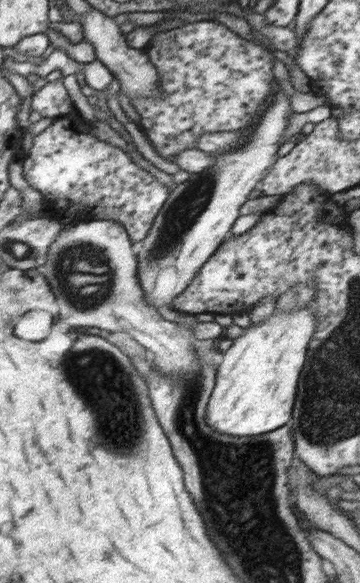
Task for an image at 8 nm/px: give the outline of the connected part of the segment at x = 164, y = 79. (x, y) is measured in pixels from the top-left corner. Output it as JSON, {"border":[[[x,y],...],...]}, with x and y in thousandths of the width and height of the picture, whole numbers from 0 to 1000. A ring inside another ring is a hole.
{"border":[[[556,34],[431,57],[397,87],[411,94],[411,103],[428,111],[436,132],[442,132],[436,137],[442,161],[419,168],[364,168],[361,178],[389,201],[389,209],[381,211],[386,221],[414,240],[425,259],[461,276],[481,276],[481,268],[492,262],[536,254],[542,240],[561,228],[675,225],[675,218],[714,211],[731,197],[725,184],[736,180],[736,173],[747,170],[758,156],[753,101],[764,99],[753,98],[736,84],[725,84],[719,77],[697,74],[697,69],[664,67],[647,53],[636,53],[625,43],[600,36]]]}

